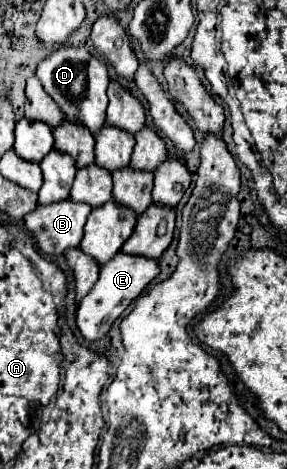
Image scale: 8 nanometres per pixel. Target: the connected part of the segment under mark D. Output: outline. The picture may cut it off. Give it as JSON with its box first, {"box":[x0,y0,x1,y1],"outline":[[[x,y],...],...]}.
{"box":[36,45,110,133],"outline":[[[62,45],[38,63],[36,75],[40,77],[46,93],[58,103],[58,107],[62,109],[62,113],[68,119],[80,121],[92,133],[102,127],[102,123],[106,119],[106,105],[108,105],[106,89],[108,89],[108,81],[110,81],[106,63],[102,59],[94,57],[84,47]]]}

